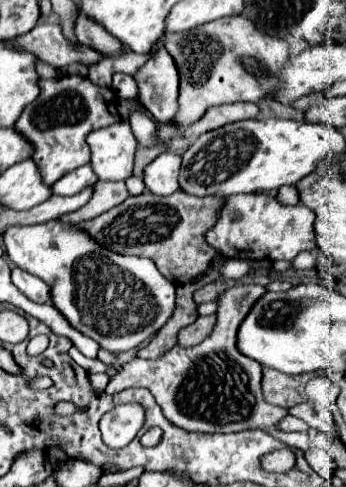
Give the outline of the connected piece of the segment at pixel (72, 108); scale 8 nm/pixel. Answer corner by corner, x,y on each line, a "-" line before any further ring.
58,76
40,82
40,96
28,104
16,122
28,142
34,144
34,162
40,166
42,178
48,186
60,180
64,174
90,162
90,150
86,136
92,130
110,126
120,120
116,110
116,94
110,88
96,86
82,76

